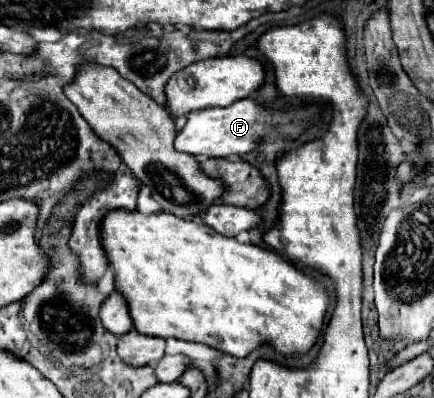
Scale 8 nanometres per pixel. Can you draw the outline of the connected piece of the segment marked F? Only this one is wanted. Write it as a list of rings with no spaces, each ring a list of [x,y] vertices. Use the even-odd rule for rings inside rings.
[[[247,97],[247,99],[235,101],[229,107],[211,107],[211,109],[201,109],[199,113],[189,113],[187,125],[175,139],[175,149],[191,153],[199,159],[245,155],[245,153],[251,153],[263,141],[269,129],[279,127],[279,135],[287,139],[299,139],[299,135],[319,119],[319,113],[321,113],[319,105],[309,105],[305,109],[295,109],[289,113],[271,111],[259,105],[255,99]]]

